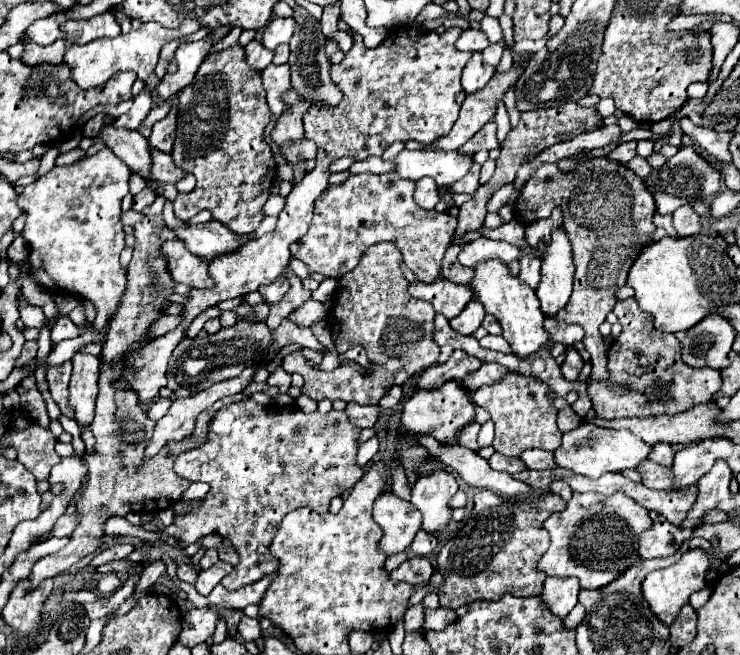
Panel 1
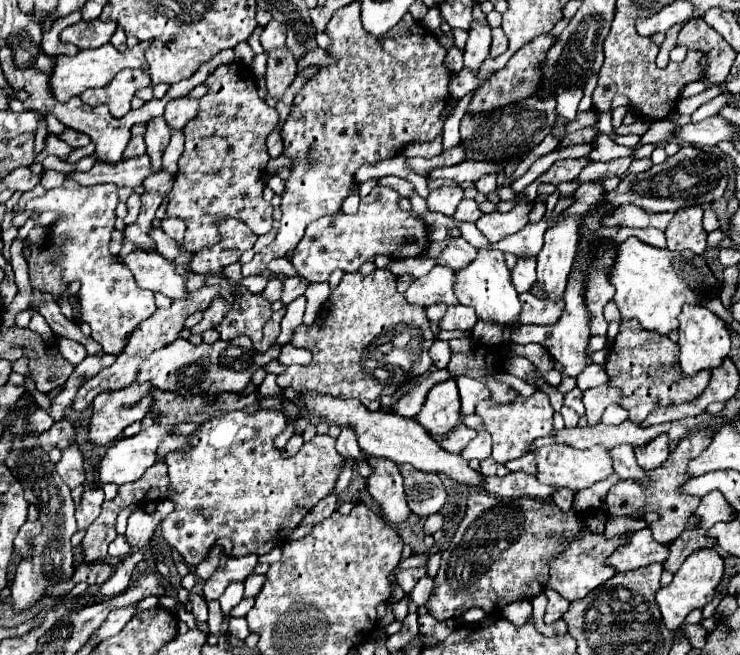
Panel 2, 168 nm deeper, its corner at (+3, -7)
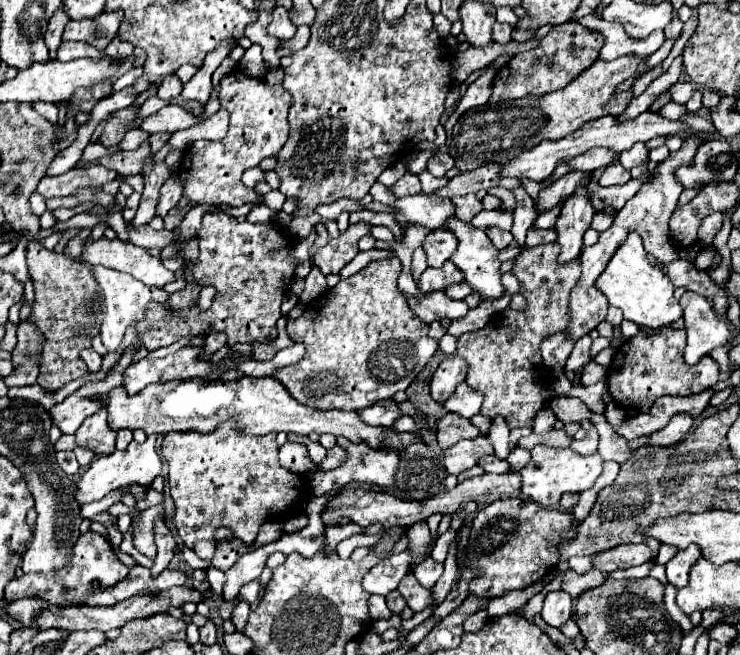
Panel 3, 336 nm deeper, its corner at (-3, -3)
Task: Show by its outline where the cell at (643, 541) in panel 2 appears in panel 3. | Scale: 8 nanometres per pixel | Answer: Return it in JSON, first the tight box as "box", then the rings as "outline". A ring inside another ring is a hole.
{"box":[593,543,653,573],"outline":[[[625,543],[619,547],[613,547],[609,551],[599,553],[593,559],[593,567],[605,573],[611,573],[615,569],[627,569],[627,567],[635,567],[635,565],[643,565],[649,561],[649,557],[653,557],[651,549],[645,543]]]}

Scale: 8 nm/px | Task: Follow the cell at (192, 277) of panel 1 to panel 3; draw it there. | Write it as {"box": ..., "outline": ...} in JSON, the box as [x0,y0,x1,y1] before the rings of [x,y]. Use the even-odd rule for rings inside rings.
{"box":[79,237,175,287],"outline":[[[101,237],[99,241],[87,239],[79,261],[91,267],[101,265],[107,269],[129,273],[137,281],[149,287],[163,287],[175,279],[175,275],[167,271],[157,257],[151,257],[145,249],[119,239],[113,239],[113,241],[105,237]]]}

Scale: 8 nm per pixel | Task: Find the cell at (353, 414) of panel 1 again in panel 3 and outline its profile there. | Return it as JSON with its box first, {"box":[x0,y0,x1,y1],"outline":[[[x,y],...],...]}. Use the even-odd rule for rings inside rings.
{"box":[317,445,347,471],"outline":[[[337,445],[337,447],[333,447],[331,451],[327,451],[327,457],[317,465],[317,469],[321,469],[321,471],[335,469],[335,467],[339,467],[339,465],[345,461],[345,457],[347,457],[347,453]]]}

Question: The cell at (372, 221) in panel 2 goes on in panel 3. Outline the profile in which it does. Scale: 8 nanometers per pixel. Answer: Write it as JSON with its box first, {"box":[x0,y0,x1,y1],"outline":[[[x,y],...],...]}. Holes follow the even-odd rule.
{"box":[313,223,371,275],"outline":[[[367,223],[351,225],[337,239],[331,239],[323,249],[319,249],[317,255],[315,255],[315,259],[313,259],[313,263],[323,271],[323,275],[339,273],[359,253],[357,241],[363,235],[367,235],[369,229],[371,229],[371,225],[367,225]]]}

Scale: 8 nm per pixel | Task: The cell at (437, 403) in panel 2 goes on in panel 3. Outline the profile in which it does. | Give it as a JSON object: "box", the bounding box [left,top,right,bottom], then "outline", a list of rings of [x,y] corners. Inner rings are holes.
{"box":[429,357,467,403],"outline":[[[459,357],[443,359],[429,383],[431,397],[439,403],[447,401],[453,395],[455,387],[461,381],[465,381],[465,377],[467,377],[467,363],[463,363],[463,359],[459,359]]]}

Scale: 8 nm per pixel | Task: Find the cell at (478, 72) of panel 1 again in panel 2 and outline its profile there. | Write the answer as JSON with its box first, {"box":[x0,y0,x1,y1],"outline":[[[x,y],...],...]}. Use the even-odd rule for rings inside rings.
{"box":[465,21,491,73],"outline":[[[473,21],[473,27],[469,31],[469,39],[465,45],[465,67],[471,73],[479,73],[483,61],[489,57],[491,47],[491,27],[479,21]]]}

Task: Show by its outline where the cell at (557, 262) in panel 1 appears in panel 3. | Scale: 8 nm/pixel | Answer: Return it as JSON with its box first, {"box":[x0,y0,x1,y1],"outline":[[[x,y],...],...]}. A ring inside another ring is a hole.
{"box":[555,173,595,263],"outline":[[[593,173],[579,183],[575,193],[563,203],[561,215],[557,217],[555,229],[559,233],[559,245],[561,245],[561,255],[559,263],[567,263],[575,259],[581,253],[583,247],[583,233],[591,227],[591,219],[595,215],[595,209],[591,205],[591,197],[587,195],[587,183],[591,183]]]}

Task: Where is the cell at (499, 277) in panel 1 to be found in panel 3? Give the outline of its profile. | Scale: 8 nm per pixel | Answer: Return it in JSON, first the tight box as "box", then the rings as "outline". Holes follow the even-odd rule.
{"box":[443,215,503,301],"outline":[[[451,215],[451,219],[447,219],[447,223],[443,225],[447,231],[451,231],[457,239],[459,239],[459,245],[455,249],[455,253],[451,255],[451,261],[465,273],[465,281],[473,287],[473,291],[479,291],[483,293],[483,301],[489,301],[489,299],[497,299],[503,295],[503,285],[501,285],[501,273],[499,273],[499,261],[495,261],[497,257],[497,249],[493,247],[491,239],[487,237],[485,231],[481,229],[475,229],[471,223],[463,223],[459,221],[455,215]]]}

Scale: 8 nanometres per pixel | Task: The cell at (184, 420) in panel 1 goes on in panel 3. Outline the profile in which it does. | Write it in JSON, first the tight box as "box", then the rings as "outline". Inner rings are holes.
{"box":[75,435,161,505],"outline":[[[149,435],[145,443],[135,443],[131,441],[127,451],[115,451],[113,455],[101,455],[95,457],[95,461],[81,473],[81,479],[75,483],[77,491],[75,491],[75,501],[79,505],[97,501],[101,497],[105,497],[109,491],[139,483],[139,485],[151,485],[151,481],[155,479],[155,475],[161,473],[161,459],[157,455],[155,449],[155,435]]]}

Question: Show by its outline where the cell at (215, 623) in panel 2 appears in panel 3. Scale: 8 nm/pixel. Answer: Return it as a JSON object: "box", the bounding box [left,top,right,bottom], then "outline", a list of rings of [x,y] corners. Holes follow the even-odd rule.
{"box":[207,567,225,597],"outline":[[[209,567],[209,569],[207,569],[207,581],[211,583],[211,591],[213,591],[213,595],[221,597],[221,593],[223,593],[223,585],[225,585],[225,573],[219,571],[219,569],[215,569],[215,567]]]}

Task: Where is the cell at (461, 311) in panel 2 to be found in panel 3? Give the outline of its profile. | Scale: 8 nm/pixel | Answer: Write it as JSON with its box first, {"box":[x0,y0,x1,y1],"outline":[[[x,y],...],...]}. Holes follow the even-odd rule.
{"box":[403,291,469,323],"outline":[[[435,291],[435,293],[429,293],[429,295],[421,295],[421,297],[413,297],[413,295],[403,293],[403,297],[407,299],[409,307],[417,313],[417,317],[423,319],[425,323],[441,321],[445,317],[447,319],[461,319],[469,311],[465,301],[453,301],[441,291]]]}

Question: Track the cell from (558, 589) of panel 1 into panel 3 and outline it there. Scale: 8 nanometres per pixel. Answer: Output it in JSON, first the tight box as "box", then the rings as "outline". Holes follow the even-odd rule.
{"box":[541,591,571,627],"outline":[[[565,591],[547,593],[541,617],[551,627],[561,627],[565,621],[571,619],[571,595]]]}

